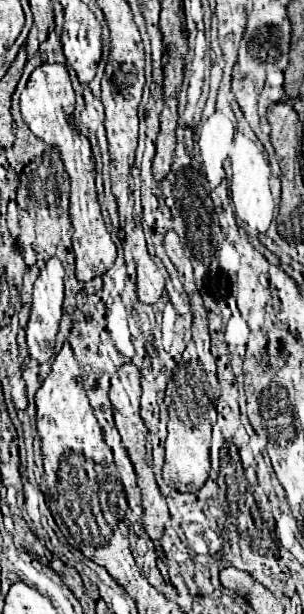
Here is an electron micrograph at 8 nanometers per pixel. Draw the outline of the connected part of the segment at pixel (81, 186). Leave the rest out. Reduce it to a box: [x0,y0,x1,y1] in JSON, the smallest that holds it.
[21,64,115,282]

